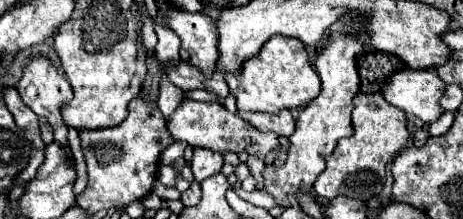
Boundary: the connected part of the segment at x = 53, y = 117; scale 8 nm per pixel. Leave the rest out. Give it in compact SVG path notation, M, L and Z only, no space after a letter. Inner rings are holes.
M38 53L38 55L32 55L28 59L28 63L24 67L24 73L22 73L22 79L18 81L18 87L16 89L18 89L24 105L28 105L36 115L48 119L48 123L54 129L54 141L66 147L68 145L68 139L66 139L68 127L66 127L66 123L62 119L62 107L74 97L72 95L72 87L70 87L66 75L46 55L40 55Z

